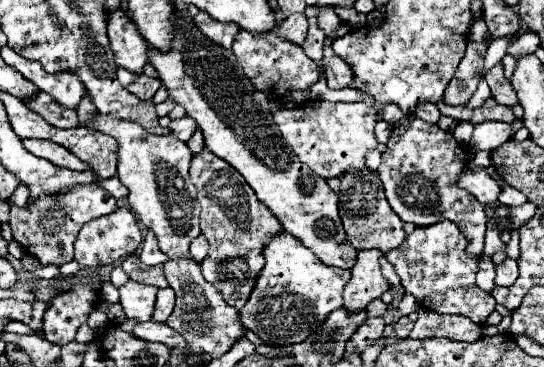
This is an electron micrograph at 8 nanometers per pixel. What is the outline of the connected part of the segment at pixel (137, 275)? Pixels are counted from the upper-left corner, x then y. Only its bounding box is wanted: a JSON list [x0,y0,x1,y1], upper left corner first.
[122,256,168,288]

